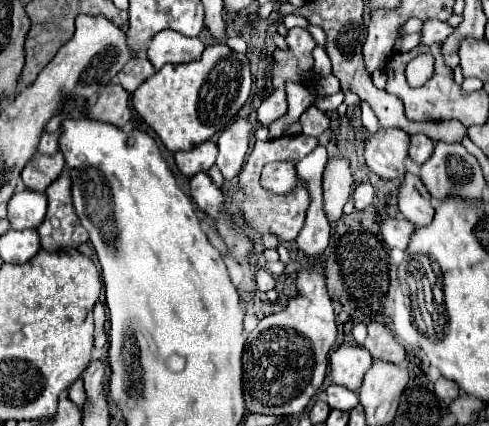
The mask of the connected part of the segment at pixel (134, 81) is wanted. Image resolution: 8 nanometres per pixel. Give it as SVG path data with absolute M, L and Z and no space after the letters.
M147 58L131 59L121 70L121 85L133 93L145 79L149 79L155 73L153 65Z

